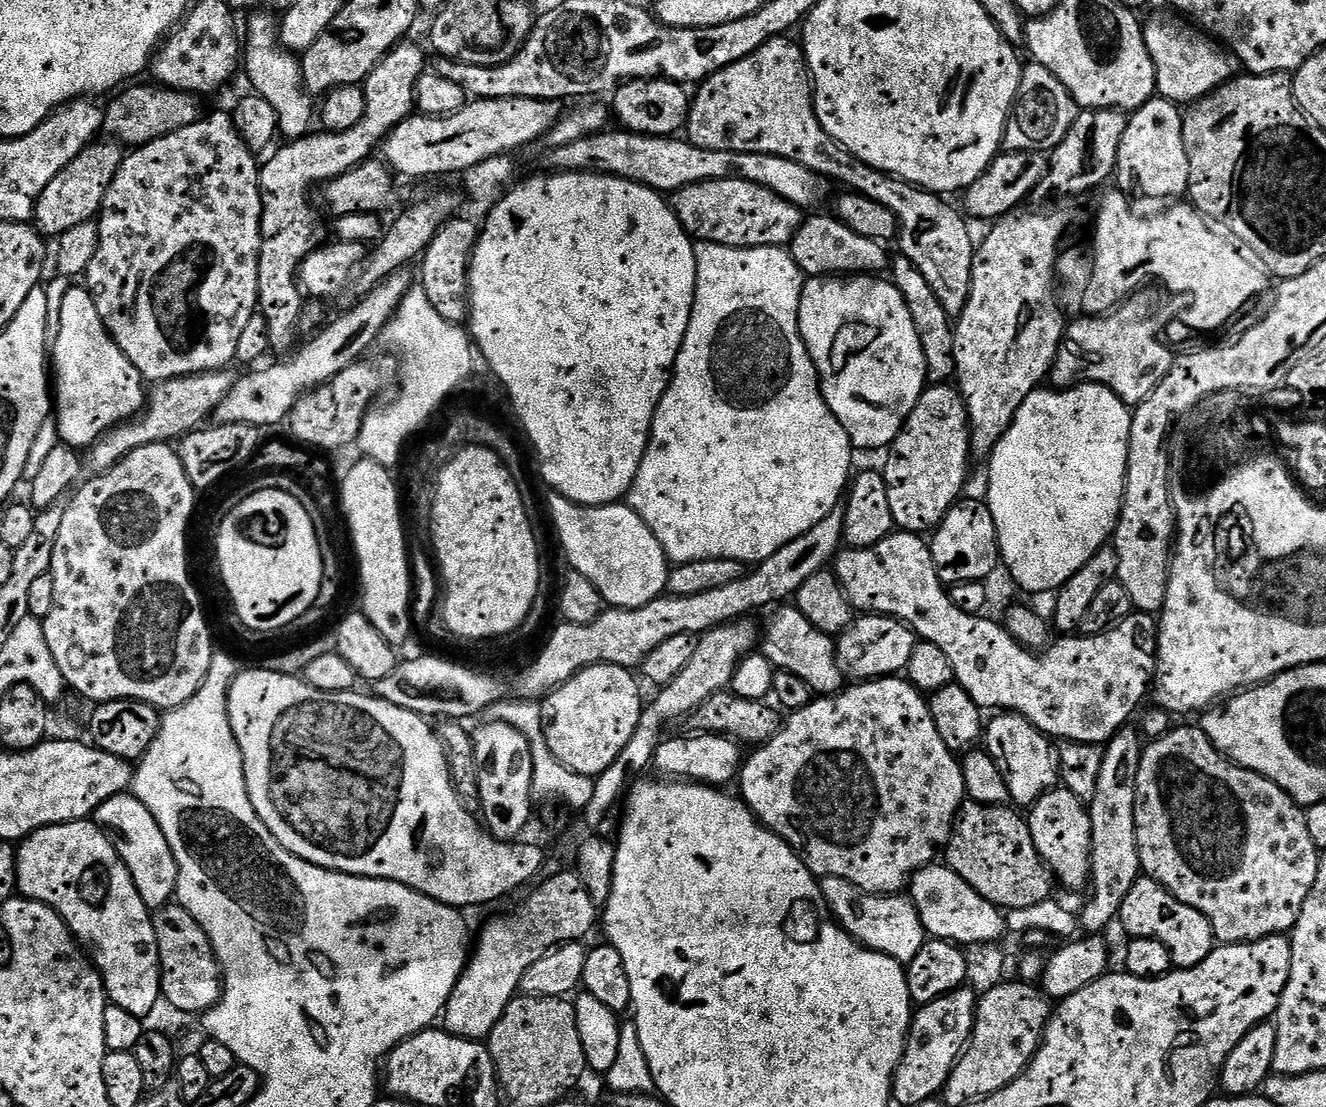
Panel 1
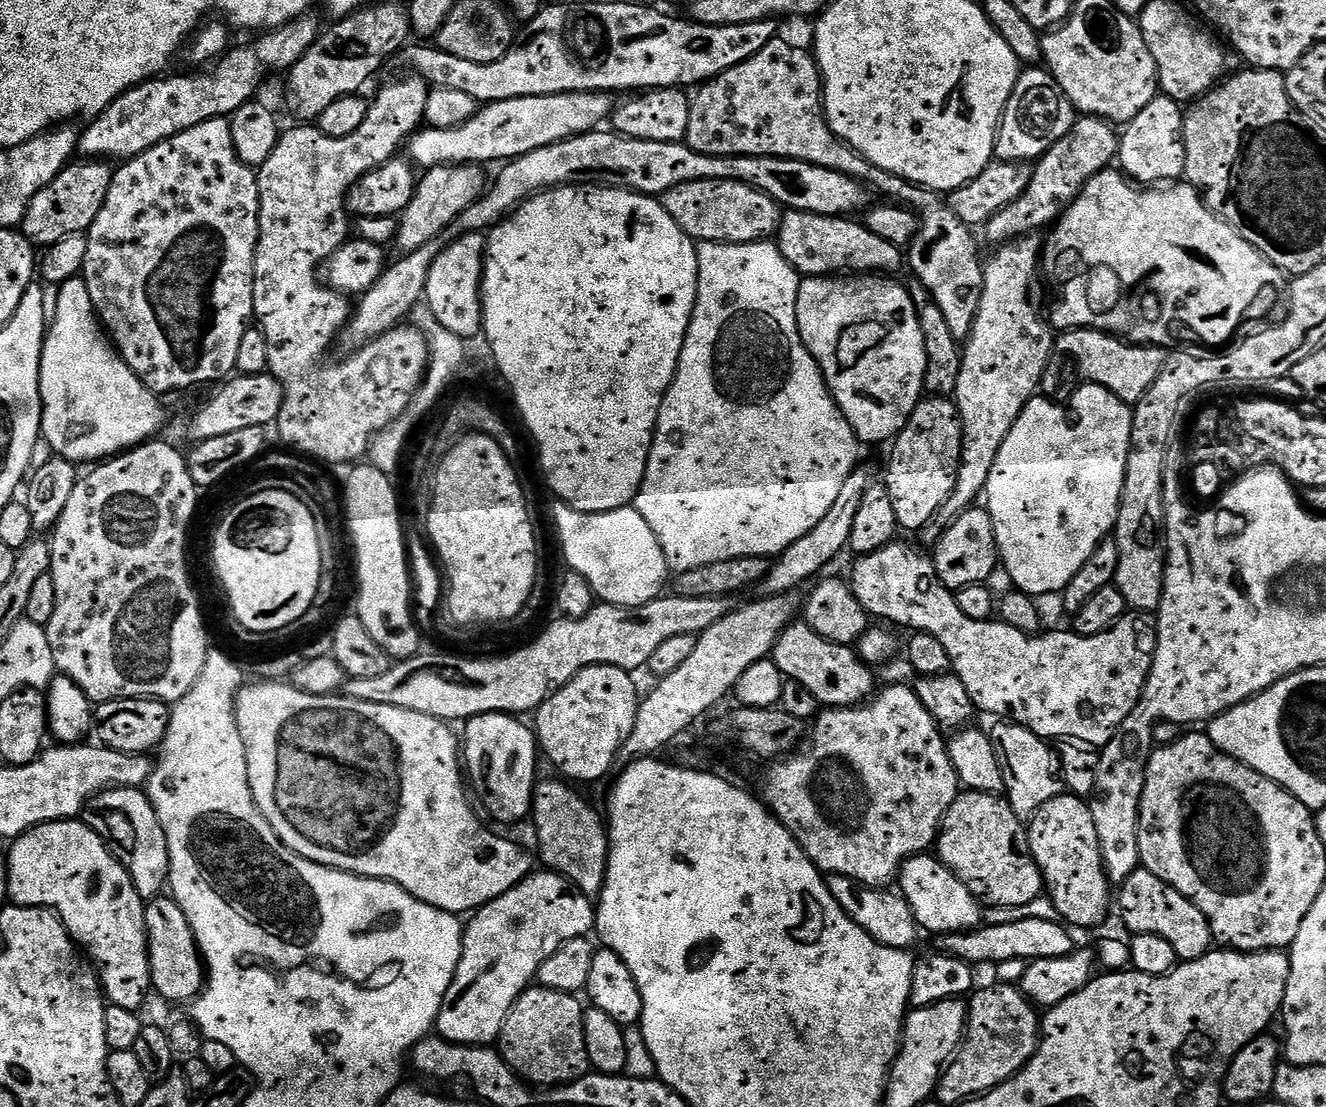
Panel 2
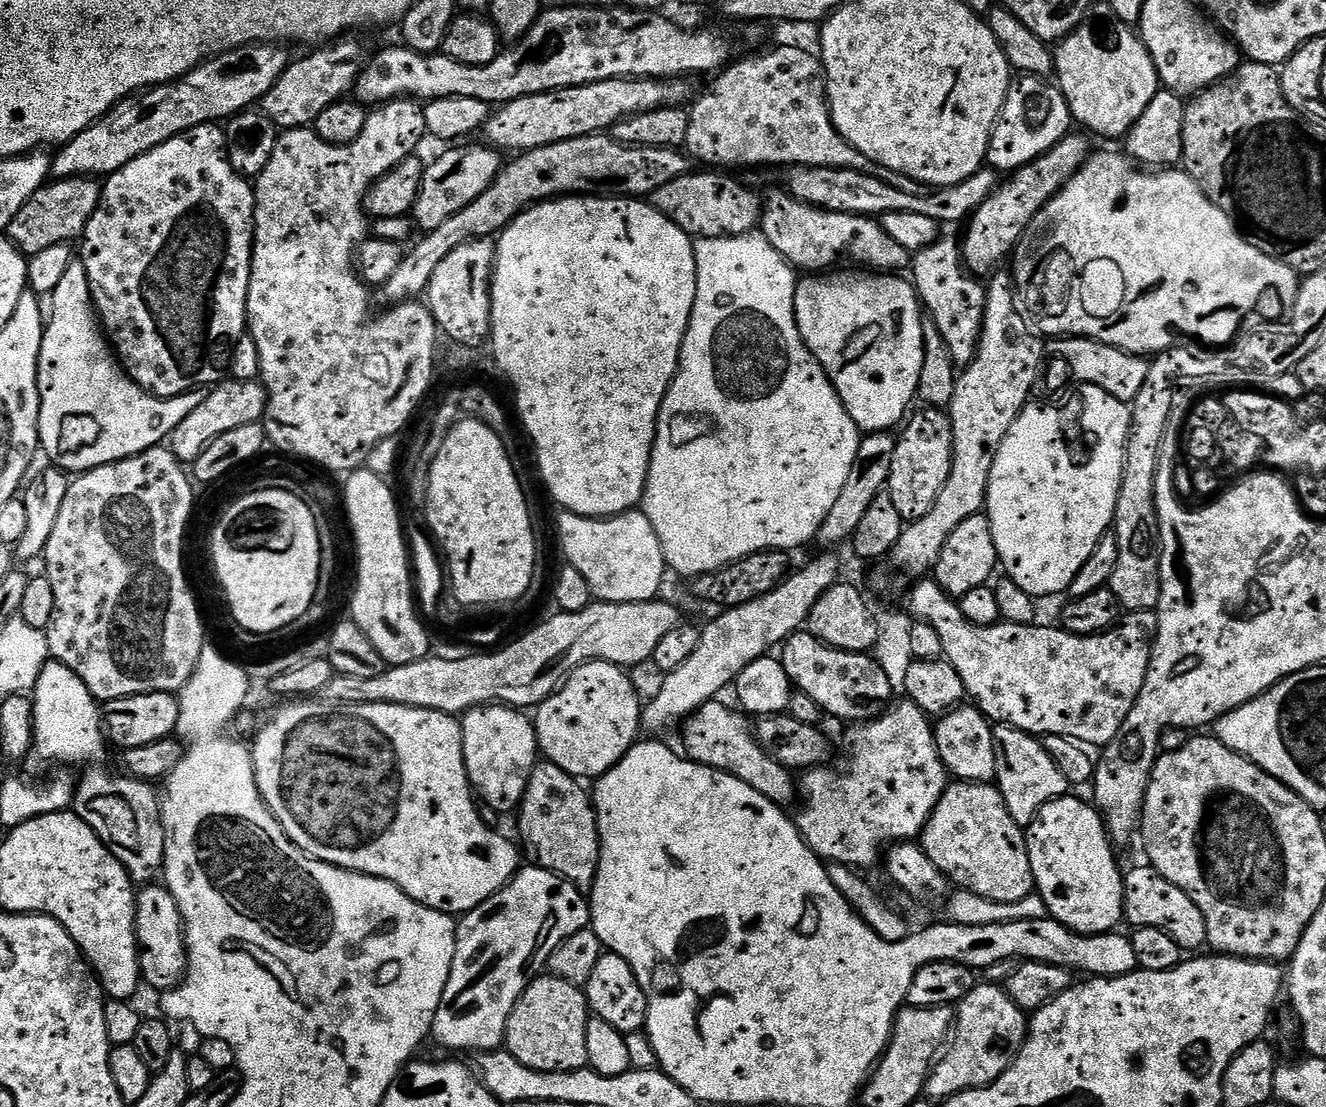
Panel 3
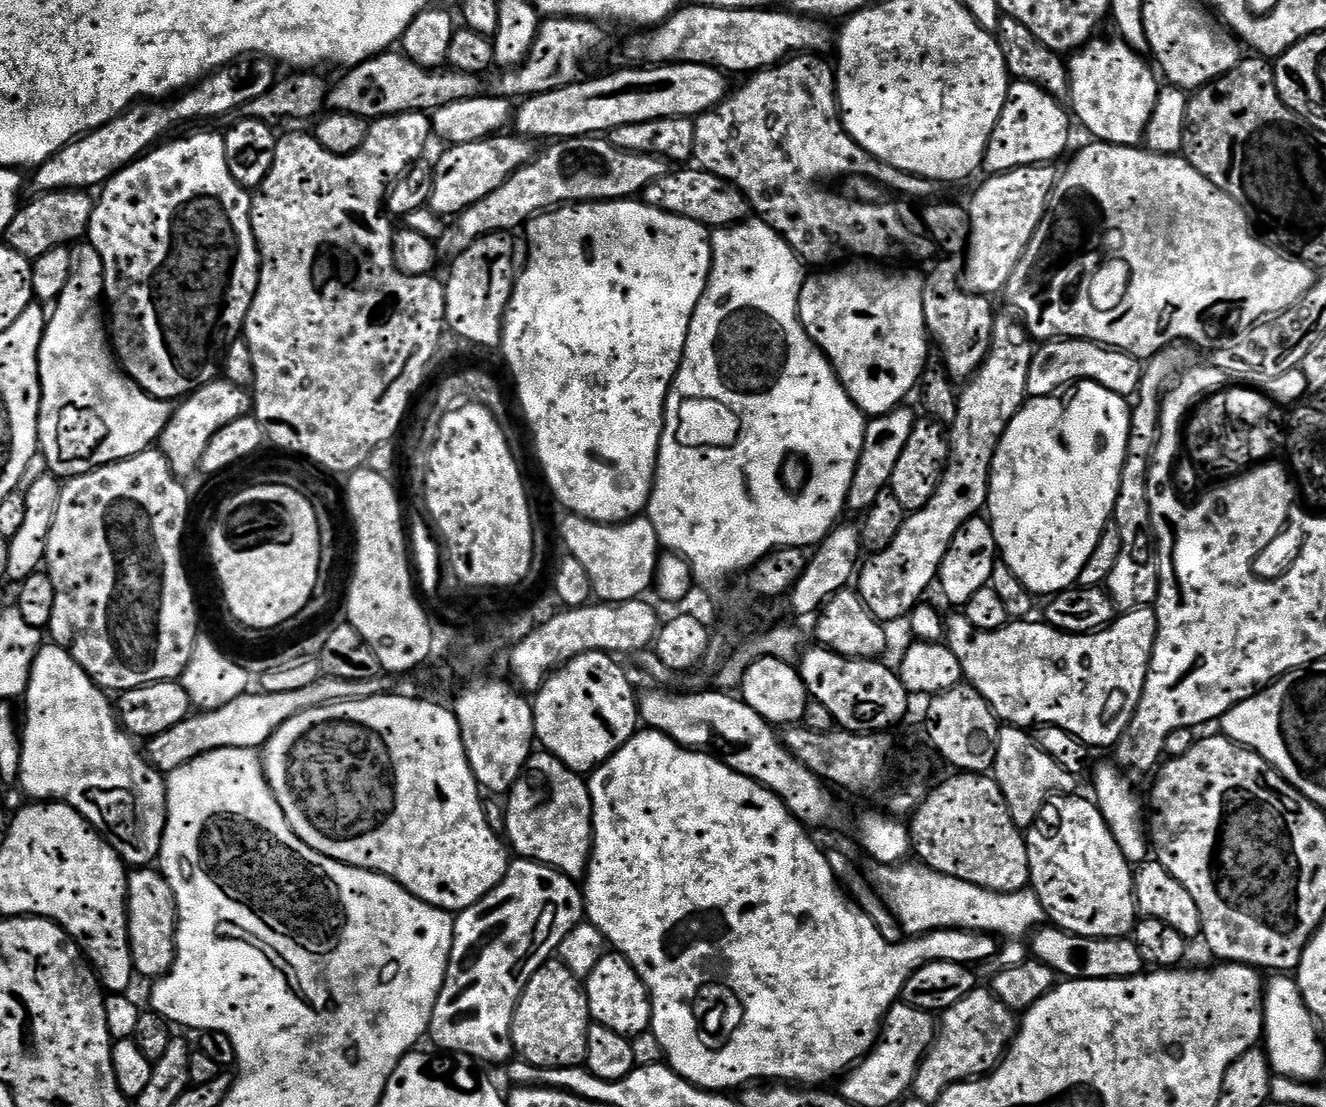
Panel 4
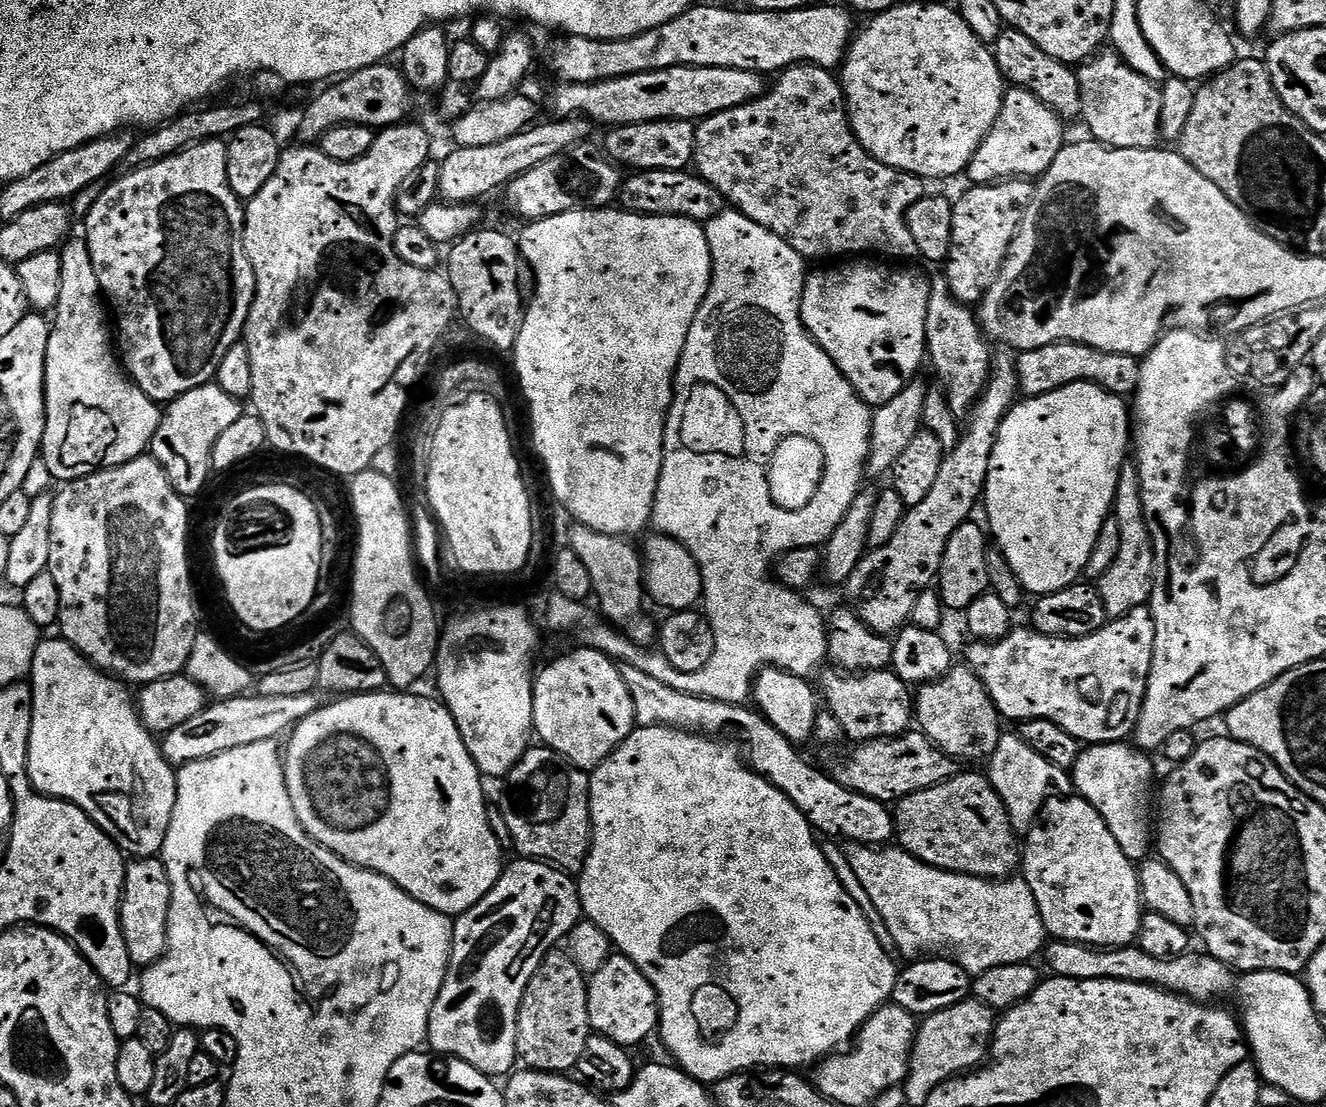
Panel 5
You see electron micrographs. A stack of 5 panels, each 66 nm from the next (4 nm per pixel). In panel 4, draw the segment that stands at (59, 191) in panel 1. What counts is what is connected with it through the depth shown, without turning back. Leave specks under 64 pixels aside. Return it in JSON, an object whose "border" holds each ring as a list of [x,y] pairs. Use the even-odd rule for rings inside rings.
{"border":[[[71,188],[65,192],[41,192],[33,204],[25,203],[10,222],[6,233],[8,247],[28,260],[37,260],[55,248],[68,248],[85,239],[92,217],[93,197],[87,191]]]}

